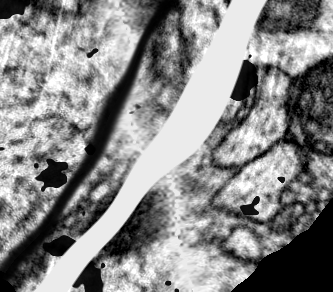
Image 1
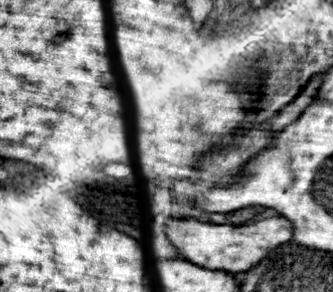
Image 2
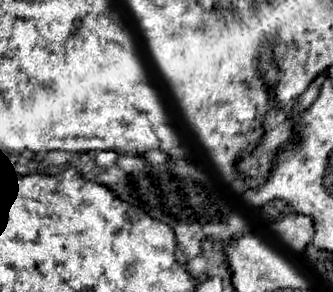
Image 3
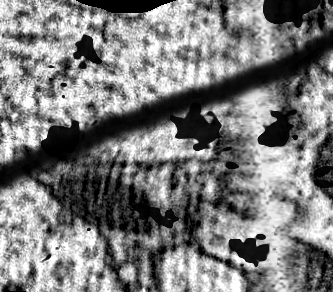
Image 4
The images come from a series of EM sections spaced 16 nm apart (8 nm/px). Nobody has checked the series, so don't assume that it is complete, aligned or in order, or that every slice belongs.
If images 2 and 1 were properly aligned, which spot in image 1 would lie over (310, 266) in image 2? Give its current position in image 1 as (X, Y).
(324, 86)

